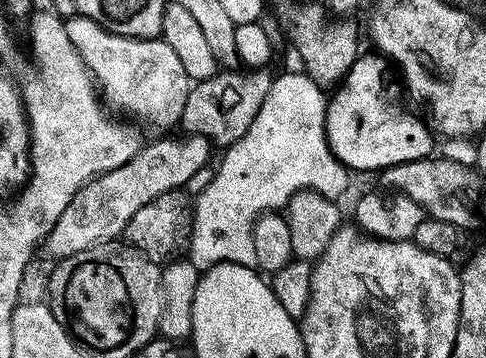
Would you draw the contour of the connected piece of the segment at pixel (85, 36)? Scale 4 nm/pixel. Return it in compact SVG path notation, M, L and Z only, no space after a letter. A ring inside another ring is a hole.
M86 17L68 18L65 30L67 39L71 39L77 48L77 53L99 82L106 98L109 96L115 104L134 113L139 120L150 121L161 129L169 129L180 122L191 80L165 40L115 35Z

